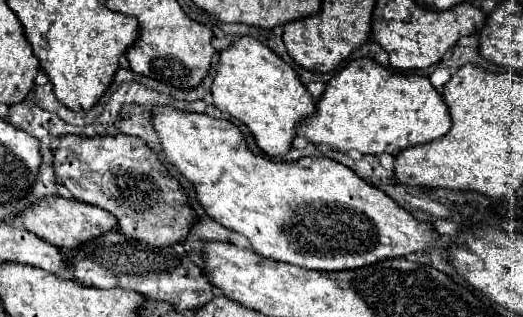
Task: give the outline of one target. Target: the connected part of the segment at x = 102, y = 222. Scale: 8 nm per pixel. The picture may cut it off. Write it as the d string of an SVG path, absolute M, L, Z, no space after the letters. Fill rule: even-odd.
M50 197L40 201L38 207L30 207L24 213L20 213L18 221L34 235L64 249L78 249L82 243L88 243L100 235L106 235L118 229L114 215L106 213L104 209L80 203L76 199L64 199L64 197Z

